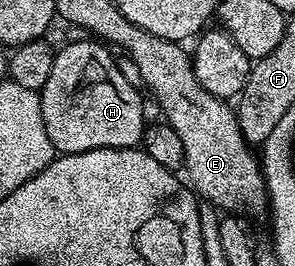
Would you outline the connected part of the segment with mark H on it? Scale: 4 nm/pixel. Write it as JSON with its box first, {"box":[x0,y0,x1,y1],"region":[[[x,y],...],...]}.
{"box":[40,40,147,154],"region":[[[86,40],[56,52],[51,75],[40,89],[47,137],[58,154],[137,147],[147,126],[141,95],[119,69],[109,49],[98,40]]]}

